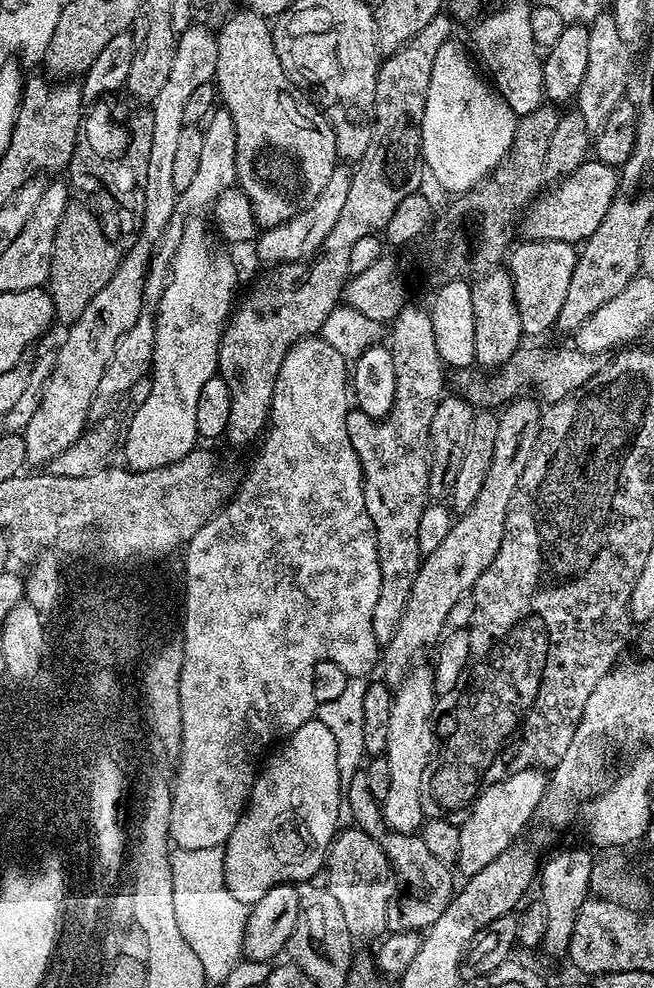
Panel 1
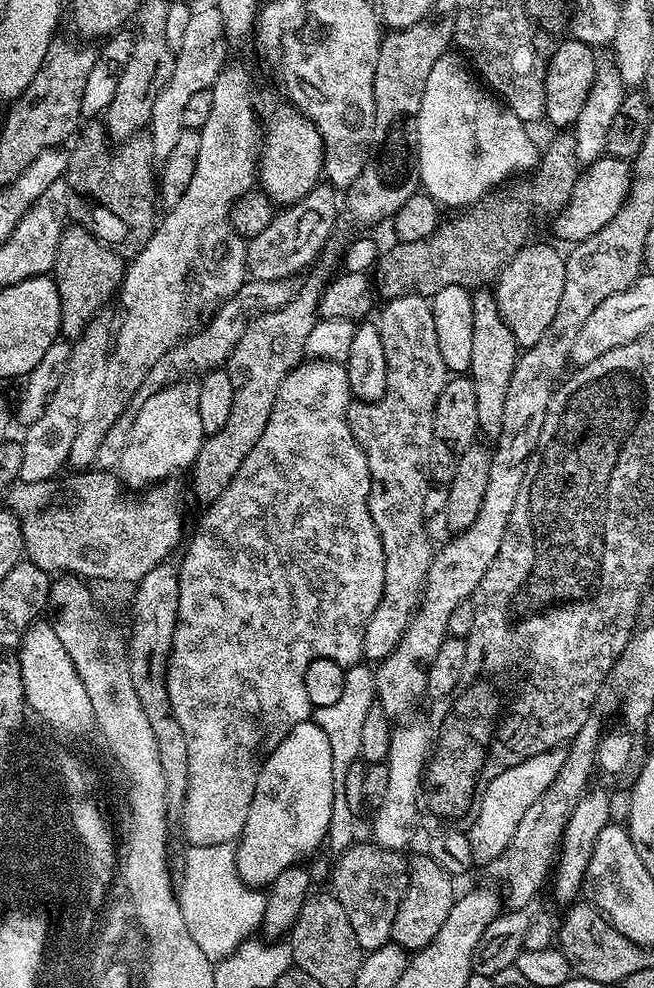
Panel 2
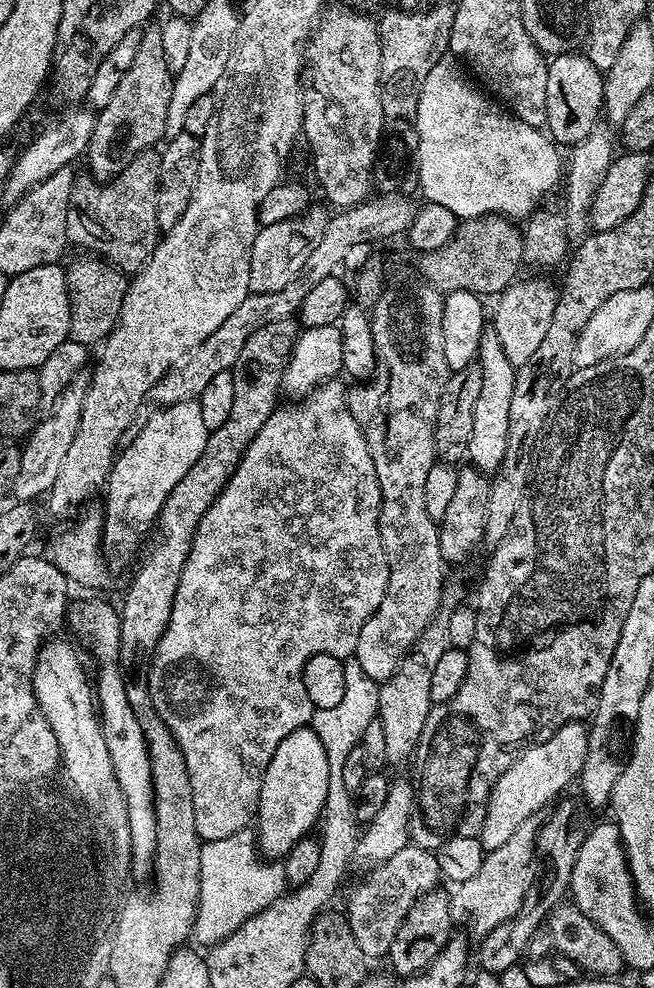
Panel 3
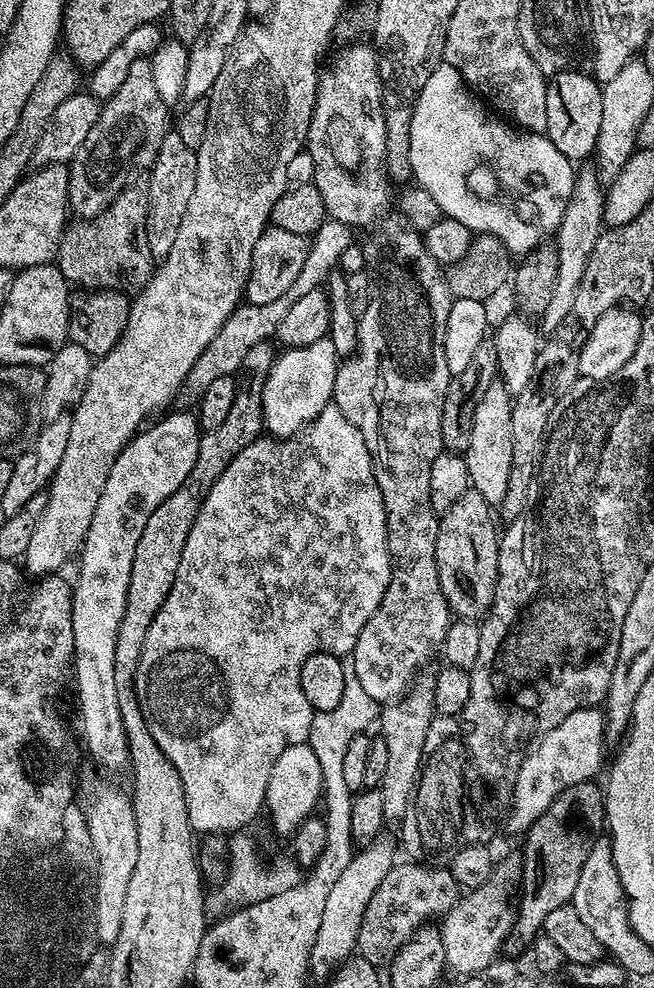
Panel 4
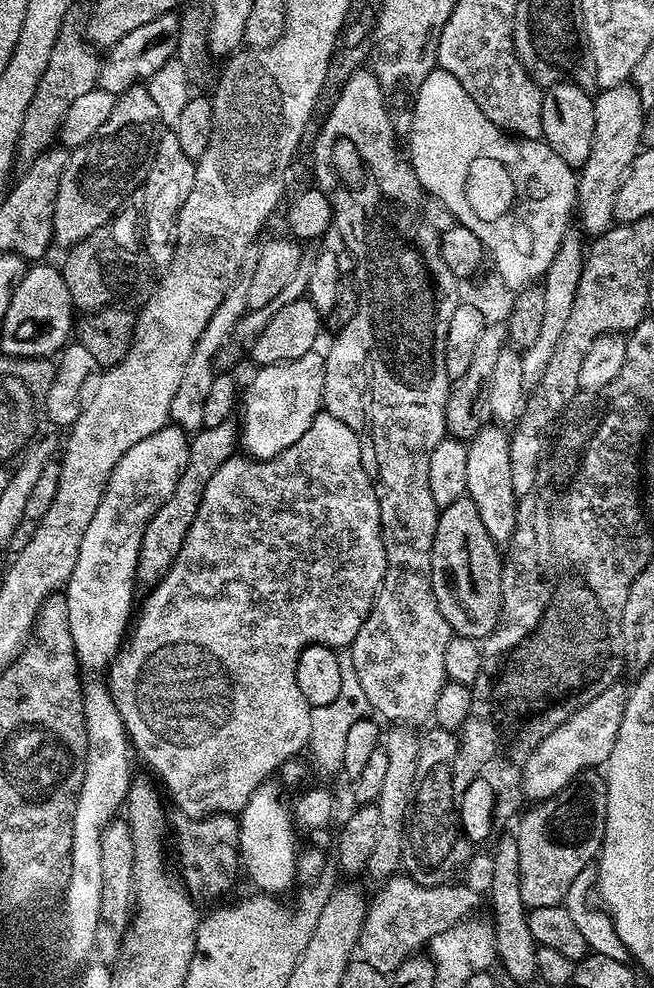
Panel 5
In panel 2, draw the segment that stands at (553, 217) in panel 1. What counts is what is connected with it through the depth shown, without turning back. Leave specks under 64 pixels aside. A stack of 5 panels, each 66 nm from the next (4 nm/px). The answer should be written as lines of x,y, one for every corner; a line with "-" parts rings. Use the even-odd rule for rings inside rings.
605,154
595,163
587,165
576,180
570,200
551,221
557,238
579,242
590,238
590,234
598,234
598,230
602,230
602,226
606,226
606,222
610,222
610,218
614,218
618,210
622,210
628,197
631,181
632,165
629,161

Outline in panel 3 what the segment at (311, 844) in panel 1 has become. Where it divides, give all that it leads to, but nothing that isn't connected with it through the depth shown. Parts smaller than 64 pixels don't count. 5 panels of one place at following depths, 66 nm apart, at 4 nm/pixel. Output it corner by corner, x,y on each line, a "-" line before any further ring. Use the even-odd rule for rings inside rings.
311,726
294,730
294,734
286,734
286,738
278,742
278,750
274,750
270,766
266,766
256,807
254,831
261,857
287,856
303,836
317,827
329,786
330,766
326,766
326,752
318,734
314,734

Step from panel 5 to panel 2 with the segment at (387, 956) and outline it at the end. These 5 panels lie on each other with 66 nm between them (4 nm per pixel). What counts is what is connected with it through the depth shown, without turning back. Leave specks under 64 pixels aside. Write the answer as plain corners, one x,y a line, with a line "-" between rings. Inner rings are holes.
372,842
360,843
352,843
345,852
335,857
336,869
332,872
331,891
336,900
342,902
346,918
350,918
358,946
365,953
370,953
392,939
394,918
398,914
404,891
408,888
410,864
407,859
400,857
403,855
399,851
377,848

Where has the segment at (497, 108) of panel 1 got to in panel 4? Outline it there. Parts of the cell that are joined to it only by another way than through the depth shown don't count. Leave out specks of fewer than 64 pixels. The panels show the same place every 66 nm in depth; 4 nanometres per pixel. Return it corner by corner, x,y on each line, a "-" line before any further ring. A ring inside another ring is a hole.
443,62
436,67
434,74
430,74
430,78
426,78
426,86
422,86
422,90
418,94
416,105
412,111
412,121
410,122
410,166
412,167
415,183
419,187
424,188
426,194
430,194
430,198
434,198
434,202
438,202
443,215
462,222
462,226
466,226
474,234
483,234
498,238
504,244
506,251
516,258
528,256
529,253
535,251
540,245
543,245
555,233
556,229
560,227
562,214
566,214
566,202
570,202
570,194
574,190
577,173
573,161
568,160
566,154
562,154
562,150
558,150
558,146
554,146
554,142
548,140
547,135
538,132
526,132
519,127
509,126
499,115
489,111
473,95
468,85
460,77
460,72
454,70
454,66

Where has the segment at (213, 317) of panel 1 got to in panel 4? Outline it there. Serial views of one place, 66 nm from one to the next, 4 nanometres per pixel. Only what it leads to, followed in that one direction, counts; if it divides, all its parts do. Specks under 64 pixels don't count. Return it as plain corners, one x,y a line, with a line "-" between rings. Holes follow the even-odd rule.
172,412
164,416
153,428
145,427
136,433
126,447
118,454
114,466
110,466
110,474
106,478
106,486
102,498
98,498
98,507
94,510
94,518
90,522
90,530
84,543
80,545
78,561
80,573
74,579
72,589
72,625
74,626
74,680
76,676
76,696
80,699
80,728
84,731
84,742
92,760
100,768
108,772
116,772
129,763
128,739
124,729
124,719
118,710
118,694
114,680
114,650
118,638
118,626
123,621
126,610
126,594
130,586
130,566
134,566
134,550
138,550
138,538
142,538
142,530
150,514
182,486
186,474
194,466
194,458
198,458
198,446
202,435
202,425
195,415
188,412

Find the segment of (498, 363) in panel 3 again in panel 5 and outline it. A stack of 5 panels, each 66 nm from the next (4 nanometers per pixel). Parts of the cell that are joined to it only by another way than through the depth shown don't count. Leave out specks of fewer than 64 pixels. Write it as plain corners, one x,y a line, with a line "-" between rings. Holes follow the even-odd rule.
485,423
473,440
467,441
466,494
478,506
478,518
486,525
486,531
496,545
507,545
514,534
516,505
514,474
510,474
510,436
501,425

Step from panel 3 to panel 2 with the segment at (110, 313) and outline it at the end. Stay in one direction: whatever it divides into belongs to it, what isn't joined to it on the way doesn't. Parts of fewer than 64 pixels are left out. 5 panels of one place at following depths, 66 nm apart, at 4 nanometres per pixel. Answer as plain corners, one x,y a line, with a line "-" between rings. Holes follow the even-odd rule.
83,225
67,227
59,240
54,279
61,298
61,326
59,335
75,342
90,321
97,319
108,299
115,297
124,283
125,257
119,256
105,241
93,236

